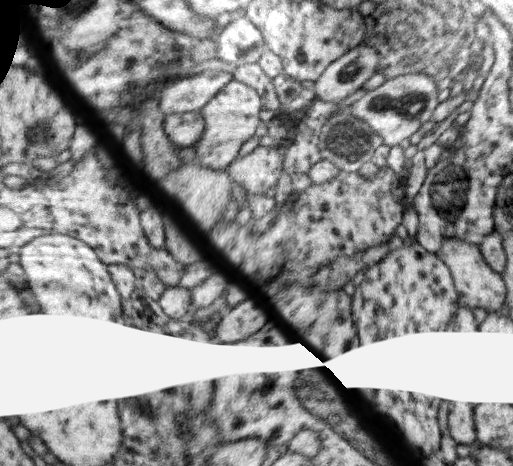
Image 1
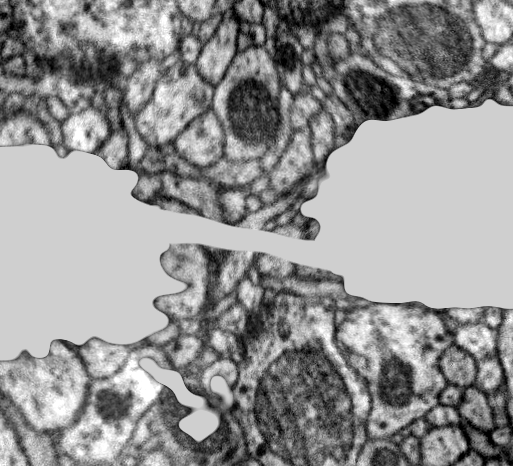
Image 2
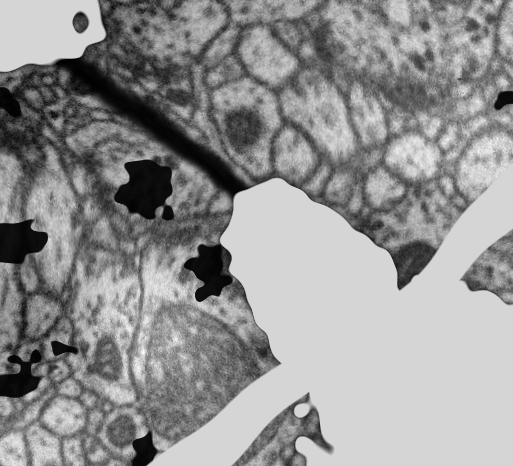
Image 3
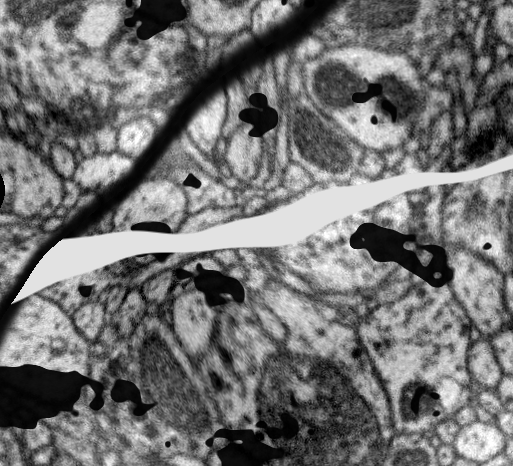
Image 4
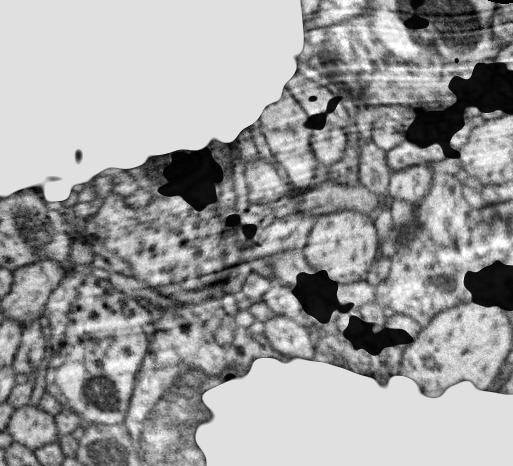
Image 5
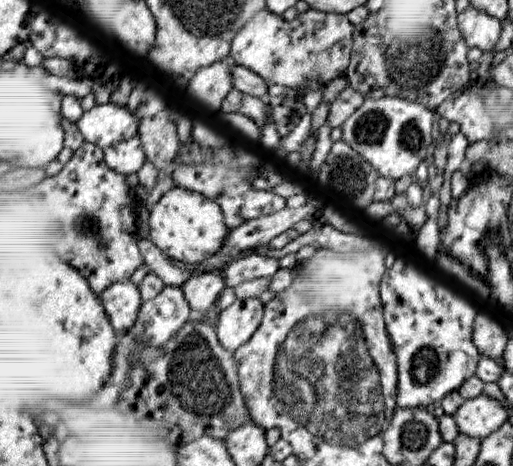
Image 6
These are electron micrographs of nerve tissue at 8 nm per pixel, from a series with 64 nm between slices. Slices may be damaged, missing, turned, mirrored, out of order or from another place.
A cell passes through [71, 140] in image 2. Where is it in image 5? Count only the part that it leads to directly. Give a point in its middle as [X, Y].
[410, 153]

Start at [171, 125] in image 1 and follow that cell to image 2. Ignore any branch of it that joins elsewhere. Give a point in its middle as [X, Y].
[200, 141]

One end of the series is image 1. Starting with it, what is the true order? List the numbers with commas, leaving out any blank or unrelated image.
1, 5, 4, 6, 3, 2

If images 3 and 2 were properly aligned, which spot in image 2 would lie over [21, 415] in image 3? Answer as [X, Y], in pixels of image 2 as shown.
[488, 443]

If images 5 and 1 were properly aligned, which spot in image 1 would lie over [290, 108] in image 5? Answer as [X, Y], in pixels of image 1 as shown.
[224, 100]

